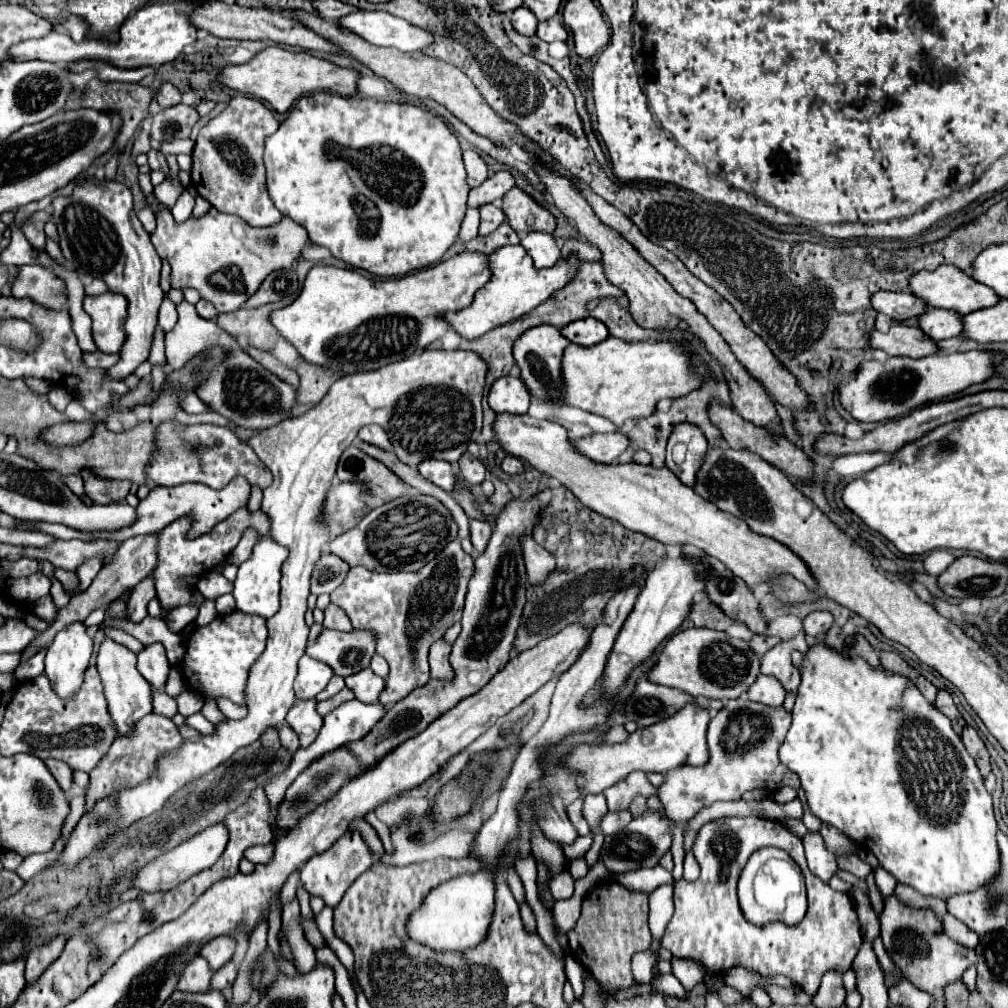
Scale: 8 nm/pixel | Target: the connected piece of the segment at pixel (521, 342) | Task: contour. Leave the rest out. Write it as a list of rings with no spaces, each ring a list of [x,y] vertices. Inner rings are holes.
[[[542,324],[542,326],[534,326],[530,330],[526,330],[516,342],[514,342],[514,360],[520,368],[522,380],[528,386],[530,394],[536,396],[538,400],[544,402],[556,402],[556,398],[560,398],[560,362],[562,362],[562,352],[570,342],[562,336],[560,330],[556,330],[550,324]]]

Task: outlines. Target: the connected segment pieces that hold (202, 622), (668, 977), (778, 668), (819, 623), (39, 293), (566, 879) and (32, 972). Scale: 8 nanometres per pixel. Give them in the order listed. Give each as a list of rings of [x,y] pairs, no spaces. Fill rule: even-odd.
[[[203,603],[199,608],[198,616],[194,622],[198,627],[206,626],[212,622],[216,616],[218,616],[218,612],[215,603]]]
[[[662,974],[660,978],[654,978],[652,984],[656,986],[656,990],[662,990],[662,992],[666,992],[670,996],[680,996],[684,1000],[690,996],[690,992],[684,990],[684,986],[678,982],[678,978],[674,974]]]
[[[798,634],[786,642],[770,648],[760,660],[760,672],[776,676],[788,692],[796,692],[800,686],[800,668],[792,662],[792,652],[808,652],[804,634]]]
[[[812,612],[804,618],[804,632],[810,636],[822,636],[832,626],[834,618],[830,612]]]
[[[40,264],[18,266],[16,282],[10,284],[10,294],[14,298],[32,298],[36,304],[48,306],[52,310],[62,310],[66,306],[66,286],[48,268]]]
[[[568,872],[558,874],[550,882],[550,892],[552,892],[554,900],[566,900],[566,898],[570,898],[574,894],[574,878]]]
[[[58,934],[52,940],[48,940],[44,946],[36,946],[28,952],[26,982],[34,982],[36,978],[40,978],[40,974],[44,972],[44,966],[48,966],[48,962],[52,962],[60,956],[60,950],[64,948],[64,942],[66,942],[66,936]]]

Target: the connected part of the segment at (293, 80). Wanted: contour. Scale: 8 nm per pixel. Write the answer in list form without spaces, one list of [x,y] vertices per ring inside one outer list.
[[[268,46],[254,54],[254,58],[240,66],[226,66],[218,74],[218,82],[226,88],[232,88],[236,92],[252,94],[260,100],[266,100],[278,114],[284,114],[292,108],[292,104],[304,96],[306,92],[318,92],[318,90],[330,90],[340,96],[354,96],[356,94],[356,82],[358,72],[350,68],[340,68],[328,60],[314,58],[306,52],[290,52],[280,46]]]

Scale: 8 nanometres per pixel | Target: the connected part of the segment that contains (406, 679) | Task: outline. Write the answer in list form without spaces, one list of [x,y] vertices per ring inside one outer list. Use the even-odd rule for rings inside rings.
[[[452,540],[432,562],[428,562],[422,570],[418,572],[370,572],[362,566],[350,568],[348,576],[344,578],[342,586],[338,586],[330,598],[332,604],[342,608],[346,616],[350,618],[354,630],[368,630],[376,638],[376,652],[384,656],[386,662],[390,662],[390,674],[386,678],[386,688],[380,694],[380,704],[382,706],[394,706],[398,700],[406,698],[414,688],[420,688],[428,684],[430,680],[430,668],[428,668],[428,650],[430,646],[444,636],[444,632],[460,620],[462,616],[462,606],[464,606],[464,594],[468,580],[474,574],[474,560],[468,556],[460,540]]]

